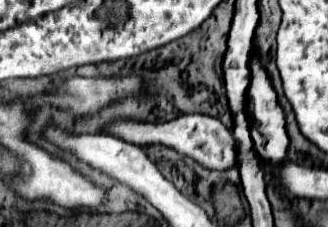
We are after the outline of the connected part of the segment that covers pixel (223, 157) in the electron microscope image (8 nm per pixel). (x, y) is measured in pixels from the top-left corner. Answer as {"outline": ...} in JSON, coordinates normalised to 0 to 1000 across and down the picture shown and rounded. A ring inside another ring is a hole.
{"outline":[[[564,502],[534,529],[497,537],[497,546],[448,546],[448,537],[405,537],[405,529],[369,529],[345,537],[326,564],[332,590],[399,626],[424,643],[448,634],[503,634],[527,652],[534,670],[588,696],[601,722],[613,722],[631,749],[698,749],[723,731],[723,626],[710,581],[662,520],[625,511],[625,502]]]}

